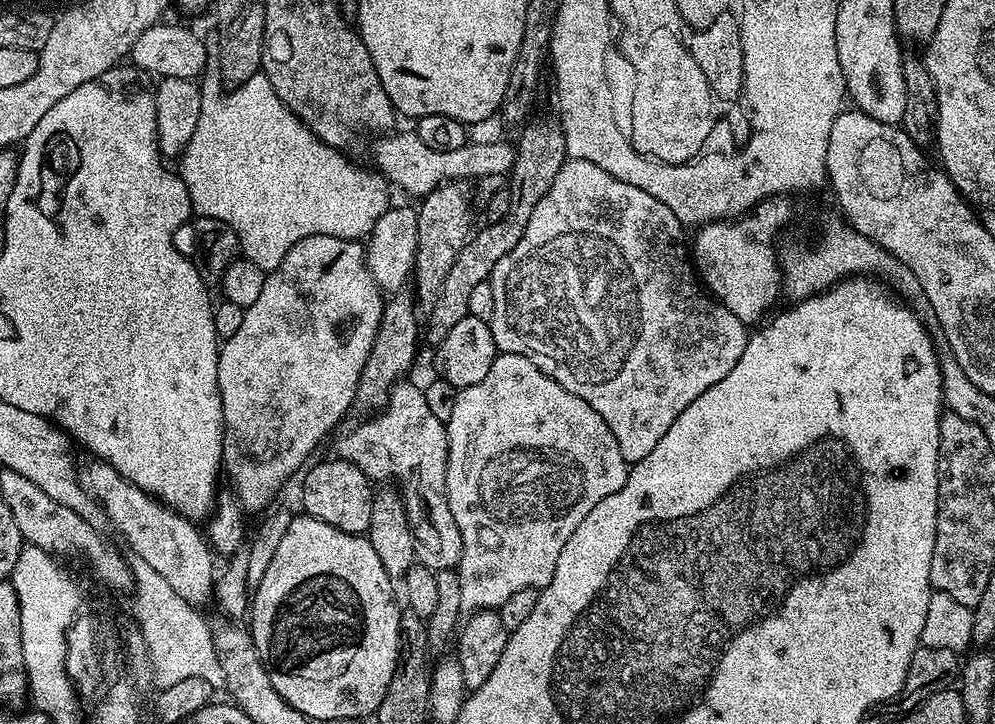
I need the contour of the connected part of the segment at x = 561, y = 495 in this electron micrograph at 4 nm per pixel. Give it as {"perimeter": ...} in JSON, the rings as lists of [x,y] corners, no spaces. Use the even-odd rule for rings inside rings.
{"perimeter":[[[500,352],[494,358],[494,366],[490,366],[490,374],[477,382],[475,386],[466,386],[459,389],[454,402],[454,410],[446,423],[448,429],[448,465],[446,466],[446,495],[450,514],[454,514],[454,522],[458,526],[458,534],[462,534],[462,554],[458,571],[460,574],[460,585],[462,586],[462,613],[471,614],[485,610],[499,610],[504,603],[518,590],[534,588],[542,590],[554,578],[554,566],[558,566],[558,554],[562,554],[562,546],[570,542],[570,534],[578,530],[578,522],[602,502],[602,498],[610,498],[622,486],[628,477],[629,463],[622,458],[622,450],[606,422],[602,422],[602,414],[594,410],[578,394],[570,394],[554,378],[550,378],[530,358],[522,354],[510,354]]]}

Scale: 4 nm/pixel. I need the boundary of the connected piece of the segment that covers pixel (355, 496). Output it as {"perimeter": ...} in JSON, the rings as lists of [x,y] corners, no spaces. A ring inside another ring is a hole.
{"perimeter":[[[339,458],[331,459],[324,460],[321,464],[313,463],[303,473],[304,493],[300,496],[301,502],[304,503],[303,511],[343,532],[355,536],[367,533],[374,495],[373,481],[369,480],[366,474],[362,474],[358,466]]]}

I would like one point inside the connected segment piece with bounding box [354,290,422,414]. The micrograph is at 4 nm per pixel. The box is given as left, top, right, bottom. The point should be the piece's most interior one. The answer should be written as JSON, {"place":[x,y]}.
{"place":[399,333]}

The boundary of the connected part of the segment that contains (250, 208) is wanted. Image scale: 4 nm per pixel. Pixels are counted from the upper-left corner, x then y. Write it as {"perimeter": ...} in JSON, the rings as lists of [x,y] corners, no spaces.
{"perimeter":[[[263,71],[254,73],[250,78],[246,78],[246,82],[235,85],[231,90],[224,90],[228,92],[220,92],[222,84],[219,79],[216,80],[201,79],[199,81],[202,110],[198,114],[198,126],[194,126],[194,138],[190,138],[190,142],[184,148],[178,160],[178,163],[180,163],[178,174],[184,179],[186,200],[193,213],[209,216],[210,218],[218,218],[222,222],[226,222],[226,226],[230,226],[230,230],[234,230],[234,234],[238,234],[238,242],[240,243],[243,259],[254,262],[254,266],[258,266],[265,274],[275,270],[282,262],[282,258],[286,258],[290,246],[302,242],[302,238],[310,238],[314,234],[322,234],[323,236],[333,236],[343,240],[363,241],[365,237],[372,233],[378,218],[382,218],[382,214],[386,214],[386,210],[393,203],[392,196],[388,193],[390,185],[383,176],[376,172],[373,172],[373,174],[363,172],[358,165],[351,164],[348,161],[351,159],[345,153],[339,152],[337,148],[326,146],[320,141],[285,106],[282,98],[278,98],[278,94],[274,94],[274,86],[270,86],[270,78],[266,78]]]}

